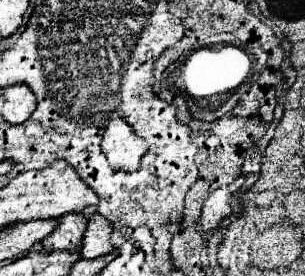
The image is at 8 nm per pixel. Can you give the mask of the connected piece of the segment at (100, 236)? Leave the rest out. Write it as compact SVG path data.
M95 214L93 218L89 218L87 230L85 230L81 256L83 258L99 258L113 250L115 250L115 246L111 244L111 222L105 220L103 216Z

